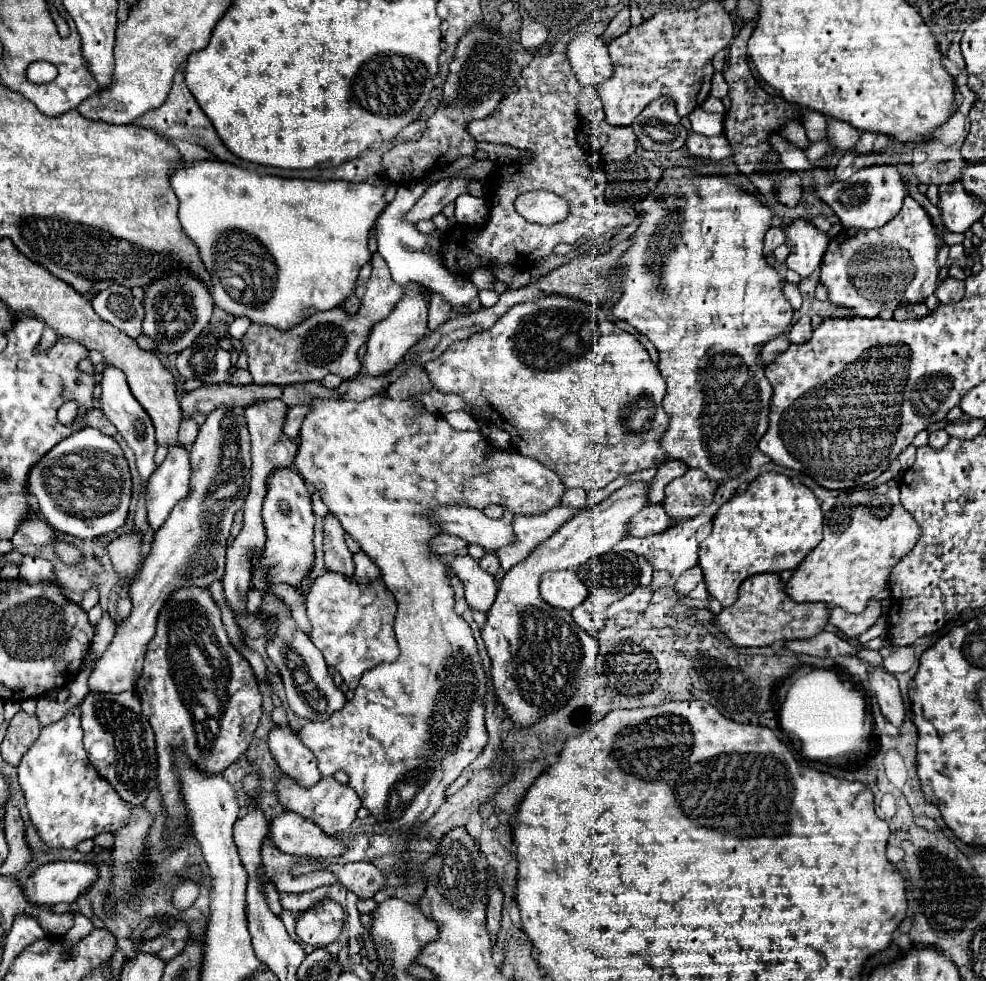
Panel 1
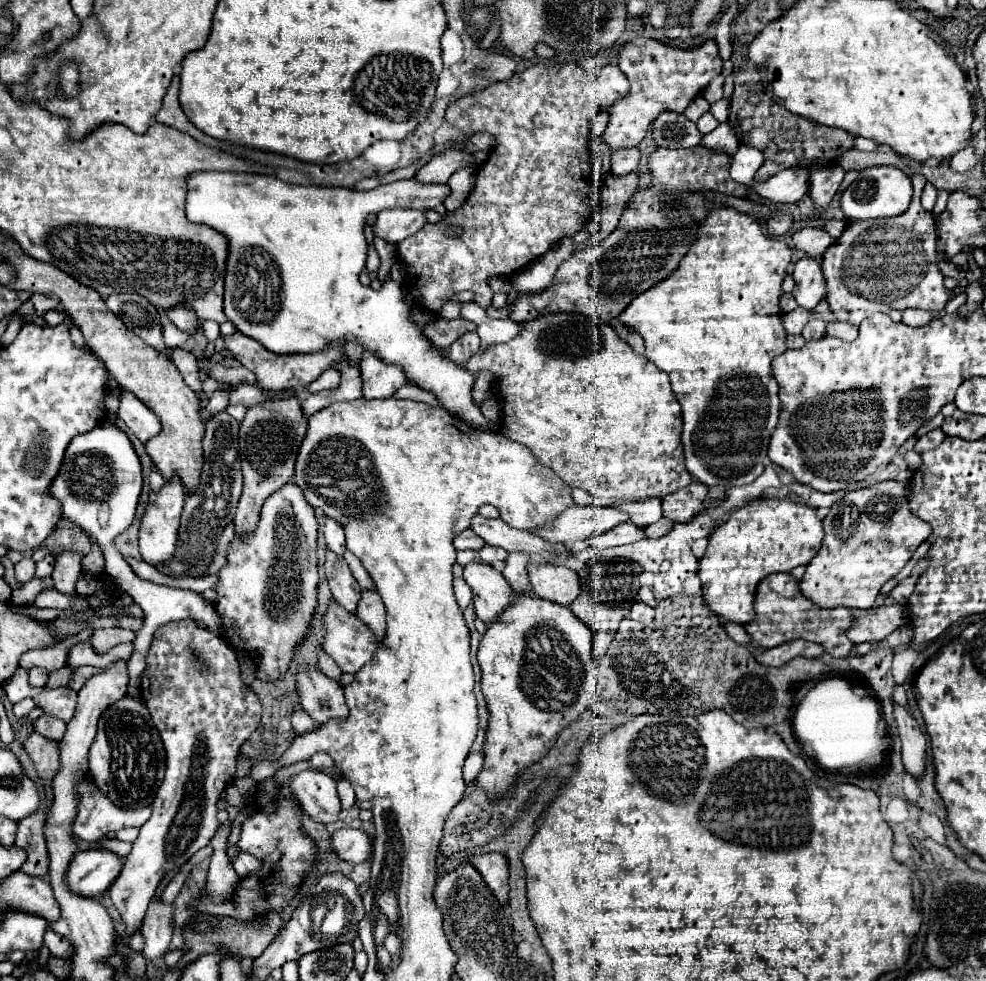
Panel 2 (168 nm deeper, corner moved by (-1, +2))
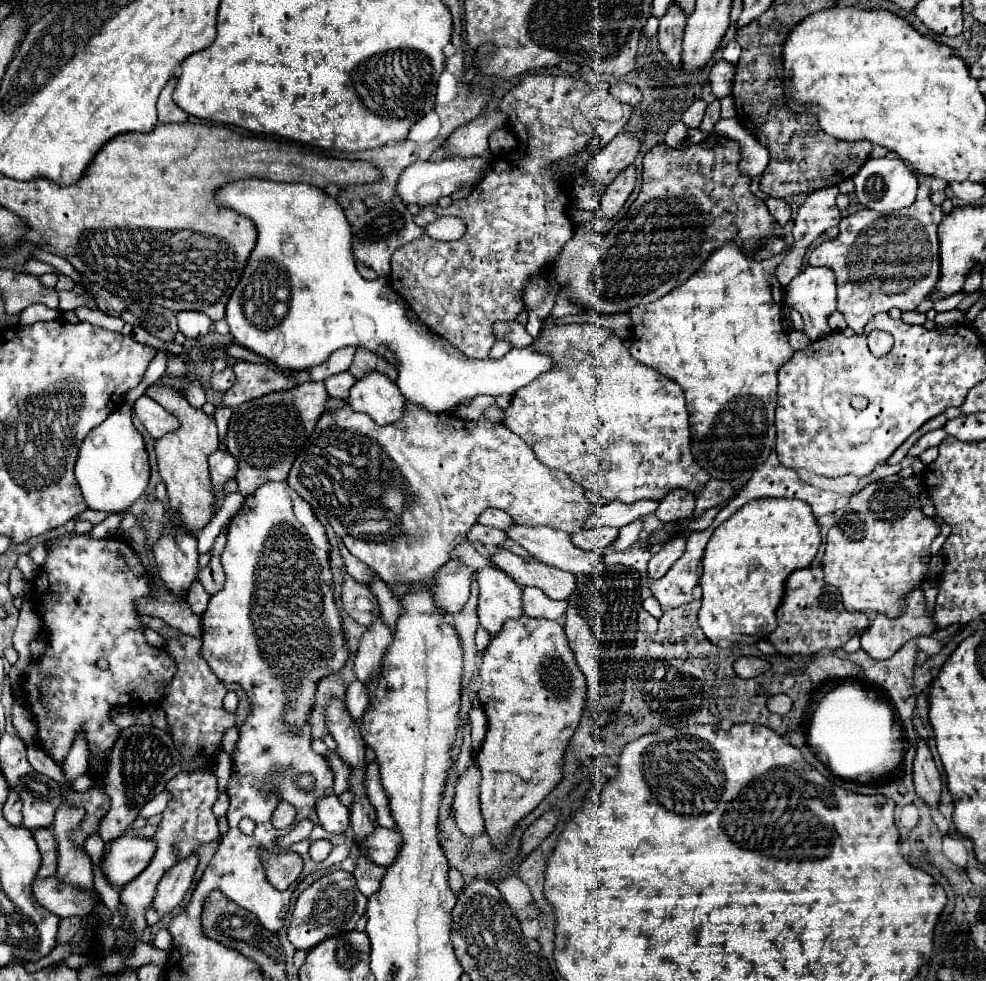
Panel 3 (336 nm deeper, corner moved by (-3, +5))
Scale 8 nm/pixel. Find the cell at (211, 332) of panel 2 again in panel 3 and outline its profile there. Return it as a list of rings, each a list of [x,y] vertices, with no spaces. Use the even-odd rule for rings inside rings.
[[[178,312],[178,328],[186,338],[202,338],[208,334],[212,320],[200,312]]]

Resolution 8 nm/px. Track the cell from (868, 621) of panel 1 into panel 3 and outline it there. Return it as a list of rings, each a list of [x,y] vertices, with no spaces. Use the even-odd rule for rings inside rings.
[[[916,588],[912,594],[908,594],[906,600],[906,610],[900,618],[886,618],[882,614],[878,614],[874,618],[874,622],[870,624],[868,630],[862,632],[860,640],[862,640],[862,648],[874,658],[874,660],[886,660],[892,658],[892,654],[896,654],[896,650],[900,650],[908,640],[912,638],[920,638],[920,636],[930,636],[936,630],[936,622],[932,618],[932,614],[926,614],[926,600],[920,588]]]

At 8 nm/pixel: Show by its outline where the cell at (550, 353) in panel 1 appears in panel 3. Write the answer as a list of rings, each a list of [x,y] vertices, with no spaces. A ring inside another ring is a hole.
[[[592,324],[548,328],[540,334],[536,346],[552,356],[556,368],[540,374],[540,378],[512,396],[504,424],[534,450],[542,464],[564,470],[574,482],[600,494],[606,502],[620,500],[628,504],[642,498],[662,500],[664,494],[676,488],[686,488],[696,494],[704,488],[710,474],[700,470],[692,458],[684,392],[676,382],[636,362],[616,334]]]

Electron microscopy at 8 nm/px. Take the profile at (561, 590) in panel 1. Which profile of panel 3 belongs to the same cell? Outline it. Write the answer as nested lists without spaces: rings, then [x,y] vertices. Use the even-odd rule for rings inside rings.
[[[498,548],[490,560],[494,568],[506,572],[520,586],[536,586],[552,600],[566,600],[574,592],[574,574],[542,564],[534,558],[522,558],[506,548]]]

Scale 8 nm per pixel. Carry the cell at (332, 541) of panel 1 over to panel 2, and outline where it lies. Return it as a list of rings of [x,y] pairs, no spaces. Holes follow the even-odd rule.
[[[326,551],[326,561],[324,561],[326,577],[330,583],[332,597],[350,613],[356,611],[356,603],[360,601],[360,585],[354,579],[348,563],[344,561],[342,555],[336,555],[334,551]]]

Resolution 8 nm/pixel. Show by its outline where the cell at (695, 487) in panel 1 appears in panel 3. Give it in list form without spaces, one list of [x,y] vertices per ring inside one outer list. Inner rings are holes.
[[[678,488],[660,500],[660,506],[656,508],[654,514],[662,522],[674,522],[678,518],[688,518],[694,514],[694,502],[696,502],[696,496],[690,490]]]

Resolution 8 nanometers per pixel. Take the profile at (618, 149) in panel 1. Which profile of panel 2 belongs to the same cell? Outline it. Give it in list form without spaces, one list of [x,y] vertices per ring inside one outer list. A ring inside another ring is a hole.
[[[634,147],[634,149],[612,149],[612,173],[624,175],[624,173],[636,171],[640,157],[642,157],[642,153],[638,147]]]

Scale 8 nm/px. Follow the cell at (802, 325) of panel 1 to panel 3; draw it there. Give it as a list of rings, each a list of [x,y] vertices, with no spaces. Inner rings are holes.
[[[804,268],[784,292],[784,302],[800,312],[810,340],[830,334],[828,316],[836,310],[836,280],[828,268]]]

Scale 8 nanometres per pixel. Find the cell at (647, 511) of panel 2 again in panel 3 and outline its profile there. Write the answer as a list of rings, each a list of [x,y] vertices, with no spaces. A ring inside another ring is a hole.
[[[636,520],[634,524],[624,526],[624,528],[620,530],[616,542],[612,544],[612,548],[614,548],[614,550],[626,550],[626,548],[630,548],[630,546],[638,540],[640,530],[642,530],[642,522],[640,522],[640,520]]]

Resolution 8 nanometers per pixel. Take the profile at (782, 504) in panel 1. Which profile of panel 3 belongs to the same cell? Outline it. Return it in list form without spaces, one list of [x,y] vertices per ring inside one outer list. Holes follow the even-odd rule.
[[[762,498],[744,504],[734,516],[730,516],[718,530],[714,530],[704,558],[702,558],[702,608],[698,612],[698,624],[708,640],[720,648],[734,644],[752,646],[758,640],[746,640],[744,636],[766,638],[776,628],[776,610],[782,604],[788,576],[798,568],[808,568],[816,558],[822,534],[808,504],[800,500]]]

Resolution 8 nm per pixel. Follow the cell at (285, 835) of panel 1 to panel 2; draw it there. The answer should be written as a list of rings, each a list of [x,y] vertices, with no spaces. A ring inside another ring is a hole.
[[[338,829],[330,833],[330,841],[334,853],[344,861],[362,863],[372,853],[372,839],[358,829]]]

